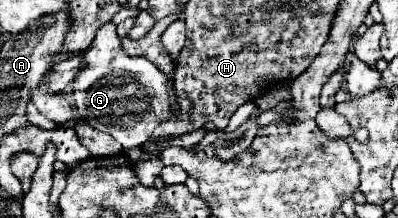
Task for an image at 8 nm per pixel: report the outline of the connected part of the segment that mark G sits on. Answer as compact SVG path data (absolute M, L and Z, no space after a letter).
M106 23L104 27L98 29L92 47L84 53L82 57L82 69L72 81L72 95L74 95L74 107L86 123L90 123L94 129L110 133L124 149L132 147L142 147L152 131L158 127L158 123L168 121L170 117L170 105L176 99L174 91L168 91L168 79L166 75L148 59L144 57L128 57L124 49L118 43L116 35L116 25Z

